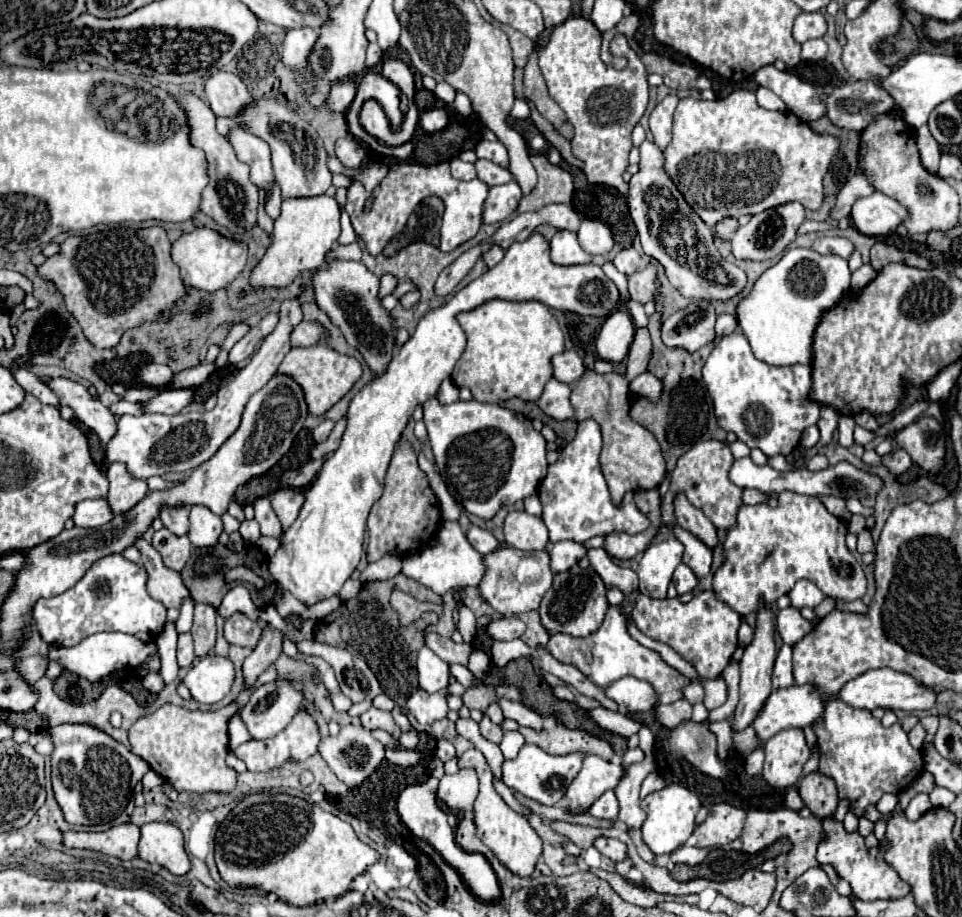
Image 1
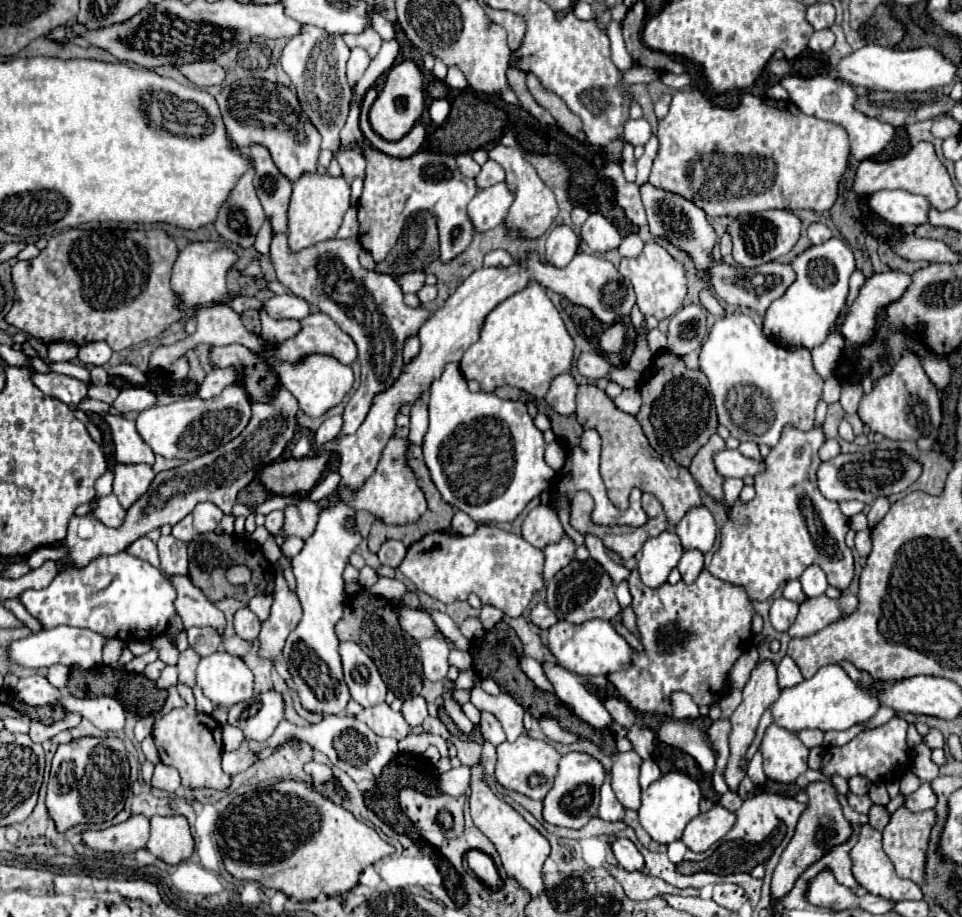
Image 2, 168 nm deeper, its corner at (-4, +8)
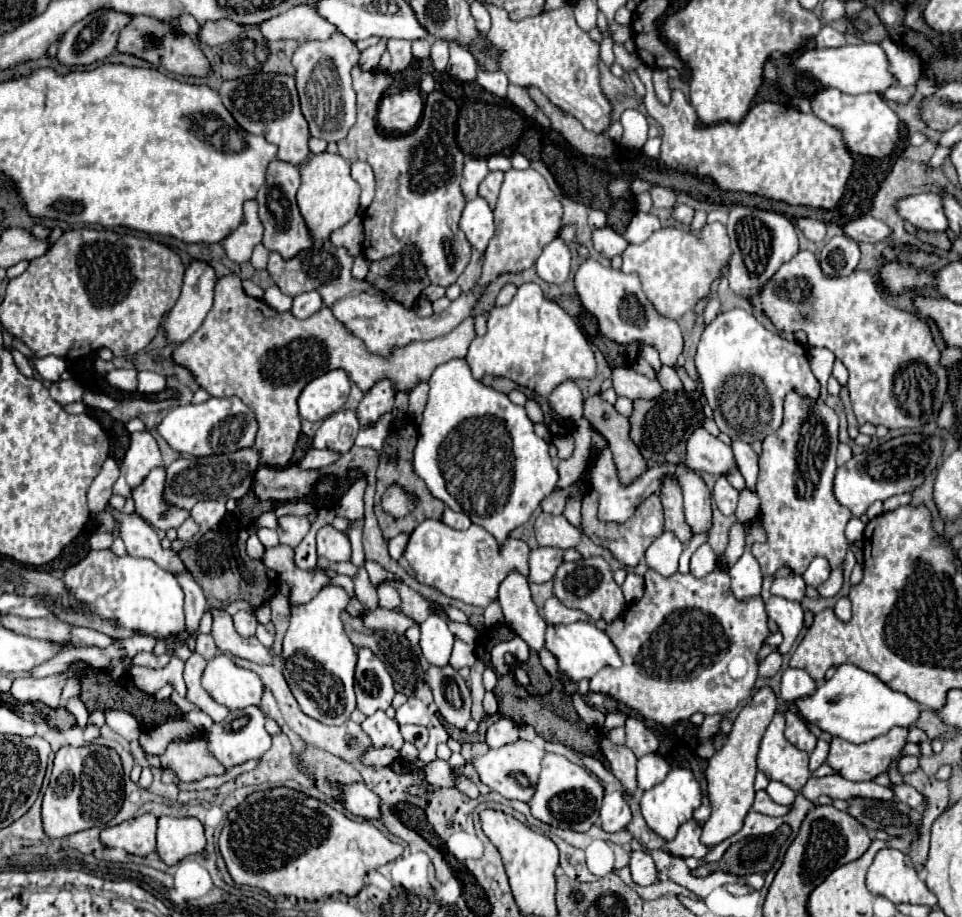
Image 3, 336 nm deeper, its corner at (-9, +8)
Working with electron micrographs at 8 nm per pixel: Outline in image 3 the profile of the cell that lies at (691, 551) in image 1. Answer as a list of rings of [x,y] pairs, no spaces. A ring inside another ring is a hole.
[[[678,472],[678,480],[682,482],[684,512],[692,534],[710,534],[712,506],[706,484],[694,472]]]

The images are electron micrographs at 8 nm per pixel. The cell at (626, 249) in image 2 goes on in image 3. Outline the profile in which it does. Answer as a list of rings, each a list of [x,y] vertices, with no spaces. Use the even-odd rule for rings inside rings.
[[[638,212],[638,214],[632,218],[632,222],[630,222],[624,238],[626,238],[630,244],[642,244],[642,242],[644,242],[652,232],[656,232],[658,228],[660,228],[660,222],[658,222],[656,216]]]

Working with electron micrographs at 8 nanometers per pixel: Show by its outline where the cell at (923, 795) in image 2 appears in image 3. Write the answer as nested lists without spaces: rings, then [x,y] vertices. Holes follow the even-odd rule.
[[[902,784],[902,786],[892,786],[894,792],[896,792],[896,798],[900,802],[906,802],[910,808],[918,808],[918,810],[924,810],[926,808],[926,798],[924,794],[920,794],[916,788],[908,786],[908,784]]]

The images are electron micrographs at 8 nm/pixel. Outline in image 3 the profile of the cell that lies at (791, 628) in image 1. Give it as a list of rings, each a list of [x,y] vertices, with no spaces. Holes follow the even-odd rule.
[[[770,596],[770,600],[766,602],[766,612],[768,612],[768,618],[778,624],[778,628],[784,636],[780,652],[786,654],[790,650],[790,646],[794,644],[798,632],[804,626],[802,606],[798,602],[790,602],[790,600],[780,598],[780,596]]]

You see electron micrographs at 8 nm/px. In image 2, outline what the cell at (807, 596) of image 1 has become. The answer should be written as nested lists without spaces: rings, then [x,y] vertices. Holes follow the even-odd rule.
[[[807,566],[805,572],[801,574],[801,586],[803,586],[803,592],[813,598],[813,596],[821,596],[825,594],[827,590],[827,578],[825,578],[825,572],[819,568],[819,566]]]

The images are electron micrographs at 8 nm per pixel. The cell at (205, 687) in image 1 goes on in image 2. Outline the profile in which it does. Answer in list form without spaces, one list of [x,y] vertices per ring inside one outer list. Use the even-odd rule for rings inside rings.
[[[227,652],[201,658],[197,686],[215,706],[233,706],[253,698],[253,674],[247,664]]]

